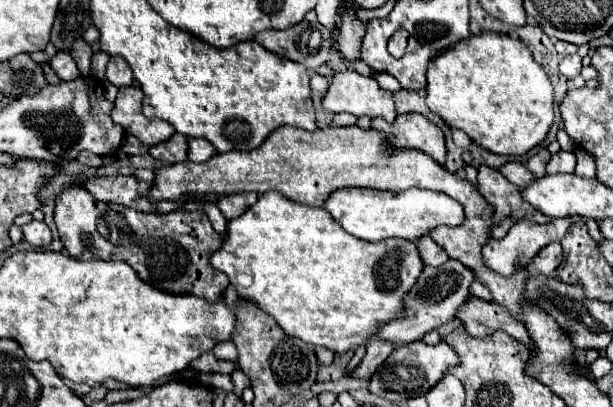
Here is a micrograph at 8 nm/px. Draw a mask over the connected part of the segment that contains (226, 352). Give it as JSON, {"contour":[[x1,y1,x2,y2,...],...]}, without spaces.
{"contour":[[222,341,212,353,224,361,236,361,236,345,232,345,232,341]]}

